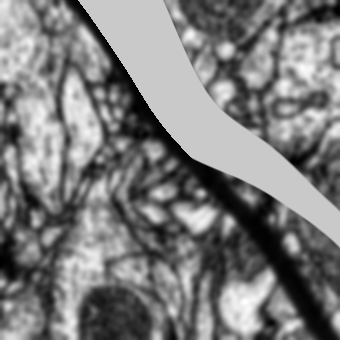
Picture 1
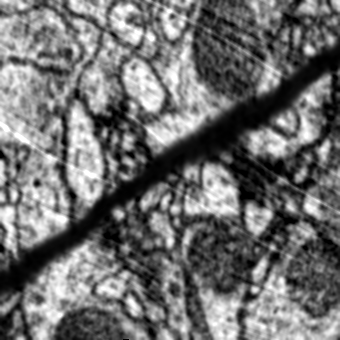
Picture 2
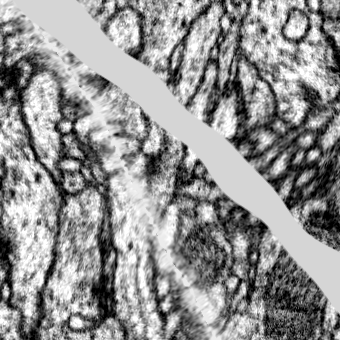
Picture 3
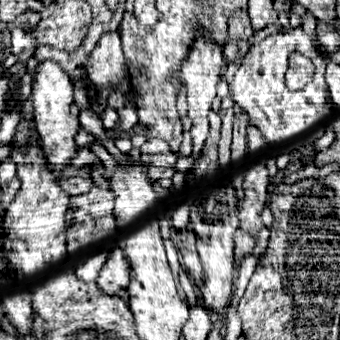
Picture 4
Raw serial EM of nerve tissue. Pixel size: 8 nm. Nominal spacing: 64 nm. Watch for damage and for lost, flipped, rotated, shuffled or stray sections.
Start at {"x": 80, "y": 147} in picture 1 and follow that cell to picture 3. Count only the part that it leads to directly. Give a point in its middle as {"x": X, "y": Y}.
{"x": 41, "y": 109}

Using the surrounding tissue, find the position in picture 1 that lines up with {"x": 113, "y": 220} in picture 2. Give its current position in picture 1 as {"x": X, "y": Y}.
{"x": 117, "y": 203}

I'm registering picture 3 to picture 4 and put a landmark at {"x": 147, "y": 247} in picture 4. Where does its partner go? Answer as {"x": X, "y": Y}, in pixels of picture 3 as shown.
{"x": 138, "y": 319}

